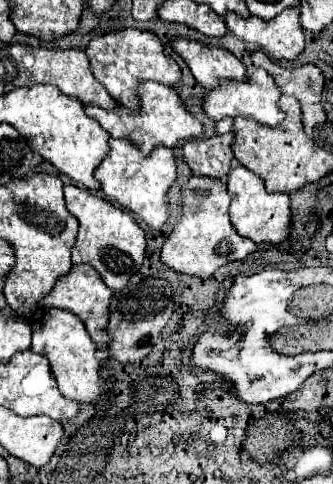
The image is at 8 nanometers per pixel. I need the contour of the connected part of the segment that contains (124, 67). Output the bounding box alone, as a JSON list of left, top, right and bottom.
[85,28,181,110]

